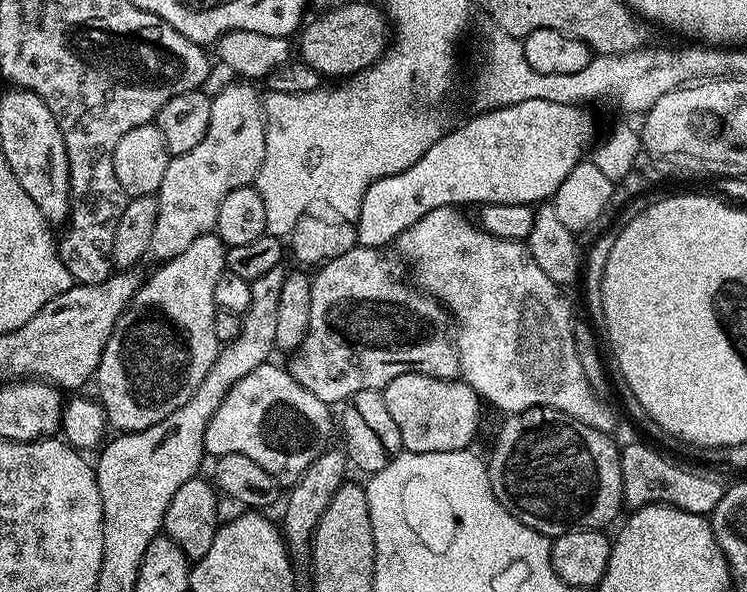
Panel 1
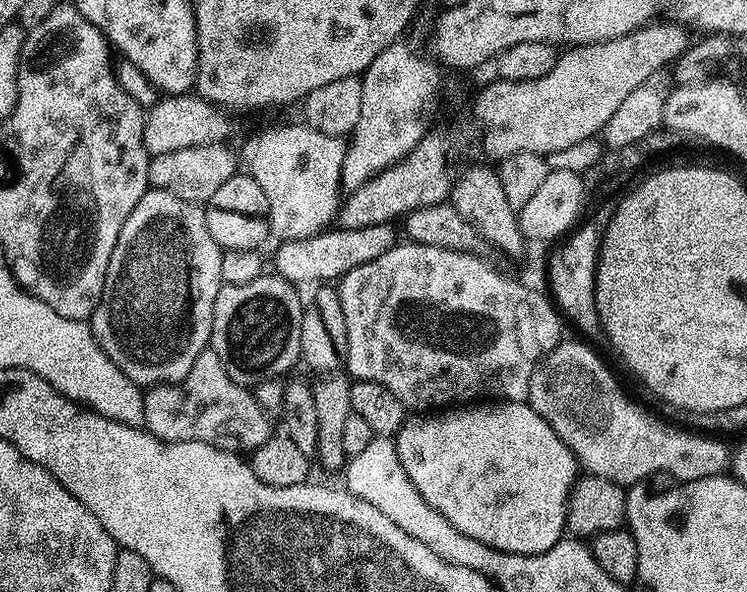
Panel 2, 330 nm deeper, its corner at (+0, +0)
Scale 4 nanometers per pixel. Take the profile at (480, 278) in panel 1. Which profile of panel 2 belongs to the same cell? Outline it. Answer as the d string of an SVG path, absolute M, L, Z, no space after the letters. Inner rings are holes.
M565 339L540 361L532 375L527 403L566 442L587 475L631 486L659 472L673 476L673 481L683 482L718 476L729 467L730 448L723 444L723 439L685 430L661 419L620 389L599 354L587 348L592 346L576 340Z

